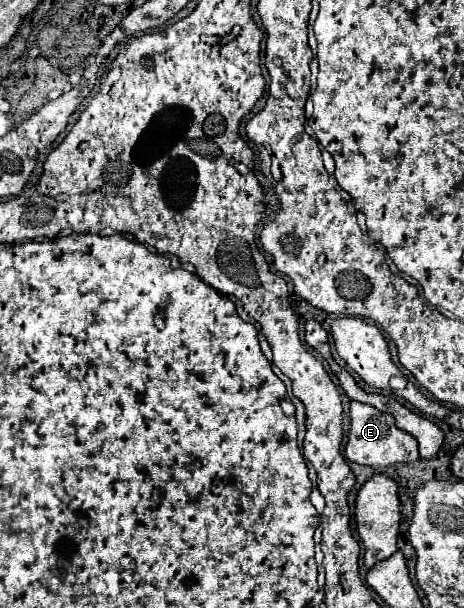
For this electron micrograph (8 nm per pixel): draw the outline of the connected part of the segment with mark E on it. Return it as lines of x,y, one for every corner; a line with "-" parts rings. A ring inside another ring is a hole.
350,402
350,436
344,454
350,462
372,466
372,468
386,468
400,462
416,462
420,458
414,436
396,428
394,416
386,412
378,412
376,408
364,406
360,402

